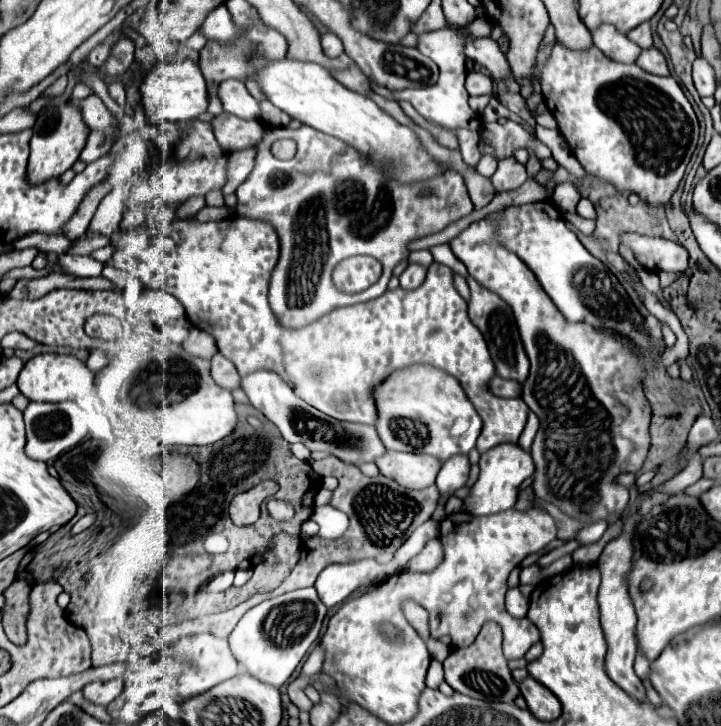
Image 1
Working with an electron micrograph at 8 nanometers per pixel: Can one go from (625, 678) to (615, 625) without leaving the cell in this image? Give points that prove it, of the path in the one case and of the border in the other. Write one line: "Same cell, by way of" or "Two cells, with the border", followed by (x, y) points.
Same cell, by way of (615, 677)

